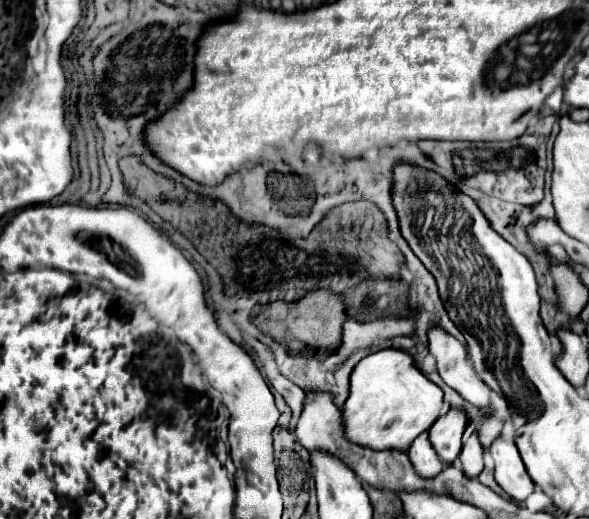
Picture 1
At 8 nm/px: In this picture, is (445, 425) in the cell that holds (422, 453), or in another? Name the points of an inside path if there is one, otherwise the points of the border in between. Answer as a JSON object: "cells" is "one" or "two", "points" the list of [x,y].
{"cells":"two","points":[[428,431],[428,438],[431,442],[432,448],[435,450],[435,453],[439,456],[439,459],[442,462],[444,462],[445,465]]}

